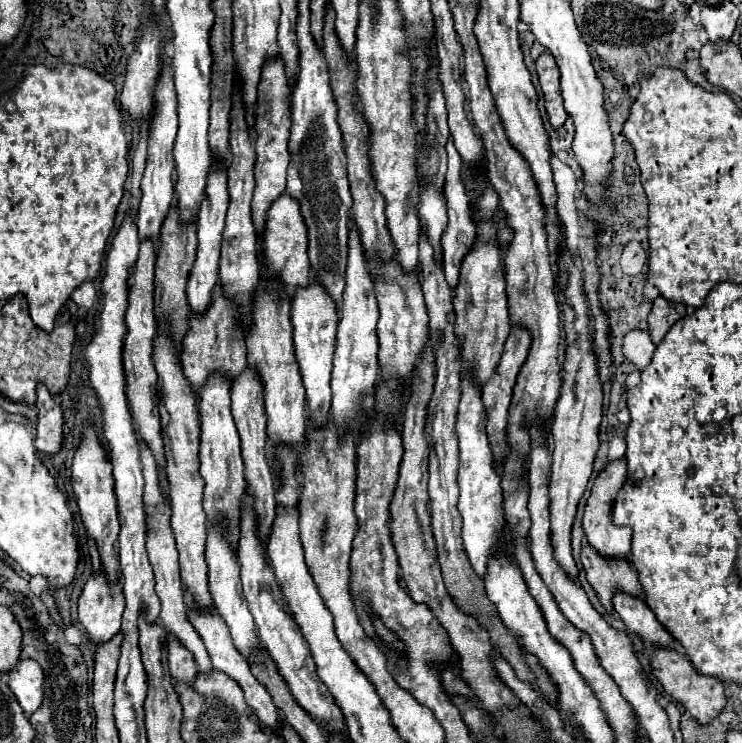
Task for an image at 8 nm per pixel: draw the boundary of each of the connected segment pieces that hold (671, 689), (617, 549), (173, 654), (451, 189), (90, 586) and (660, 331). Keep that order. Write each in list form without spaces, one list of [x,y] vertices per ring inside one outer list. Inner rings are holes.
[[[654,649],[652,655],[652,673],[658,677],[662,683],[664,691],[678,703],[690,711],[698,723],[710,723],[714,717],[718,717],[726,705],[726,695],[724,695],[724,685],[720,679],[710,679],[708,675],[698,675],[694,671],[694,665],[690,663],[688,657],[680,655],[678,651],[664,651],[664,649]]]
[[[618,459],[608,463],[600,475],[594,479],[590,497],[586,501],[586,509],[584,509],[584,517],[582,517],[582,529],[586,533],[588,543],[602,553],[602,557],[606,559],[626,559],[630,557],[630,539],[632,539],[632,529],[630,527],[614,527],[612,525],[612,503],[618,495],[618,491],[622,489],[626,481],[626,459]]]
[[[172,635],[168,637],[168,663],[170,663],[170,675],[176,683],[186,683],[186,685],[194,683],[198,675],[194,657]]]
[[[448,139],[446,151],[448,151],[448,173],[446,173],[446,183],[444,183],[444,195],[448,201],[448,227],[442,235],[442,253],[444,253],[446,283],[454,291],[458,287],[458,263],[462,263],[462,255],[466,255],[466,251],[470,251],[470,247],[474,247],[474,223],[470,219],[470,209],[468,209],[470,197],[466,195],[466,187],[462,187],[462,177],[460,177],[462,159],[460,159],[458,151],[454,151],[452,139]]]
[[[102,573],[92,575],[78,599],[78,619],[94,645],[106,643],[120,631],[122,611],[122,585],[108,585]]]
[[[658,295],[652,301],[652,311],[648,315],[648,331],[650,337],[654,341],[654,345],[658,345],[662,341],[662,337],[666,335],[666,331],[686,315],[686,305],[684,303],[674,303],[664,299],[662,295]]]

